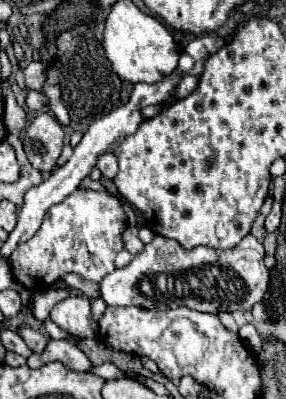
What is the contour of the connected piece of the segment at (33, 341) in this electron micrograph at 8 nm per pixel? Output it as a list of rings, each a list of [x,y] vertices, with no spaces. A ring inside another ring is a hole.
[[[22,327],[22,329],[18,329],[18,333],[20,333],[20,337],[26,341],[26,345],[28,345],[34,353],[40,355],[40,353],[44,351],[48,339],[46,339],[42,333],[38,333],[38,331],[30,329],[30,327]]]

